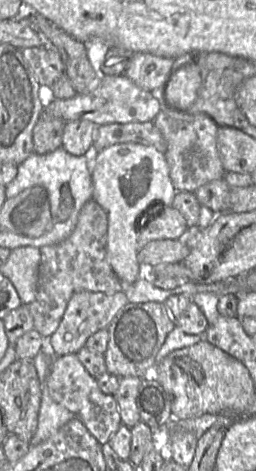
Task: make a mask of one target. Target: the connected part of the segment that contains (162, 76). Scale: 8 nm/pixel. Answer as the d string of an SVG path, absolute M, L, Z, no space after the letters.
M137 52L123 75L144 90L163 89L171 76L174 60L175 58Z

